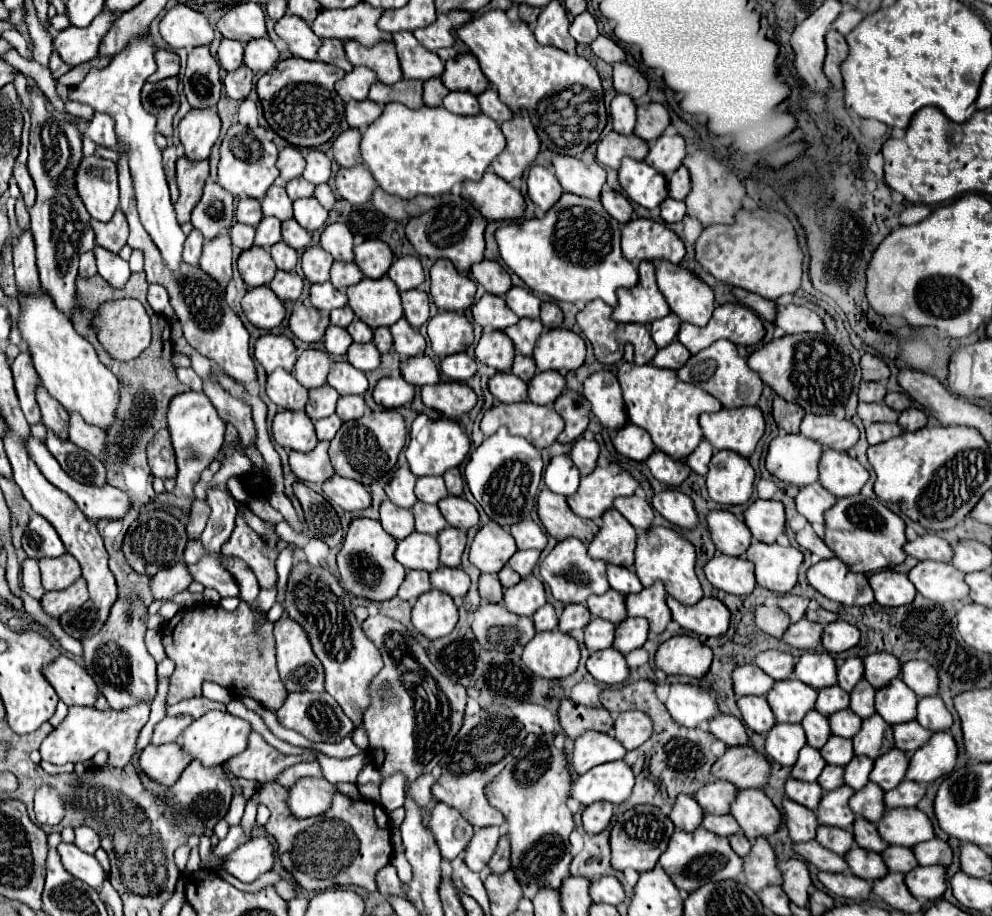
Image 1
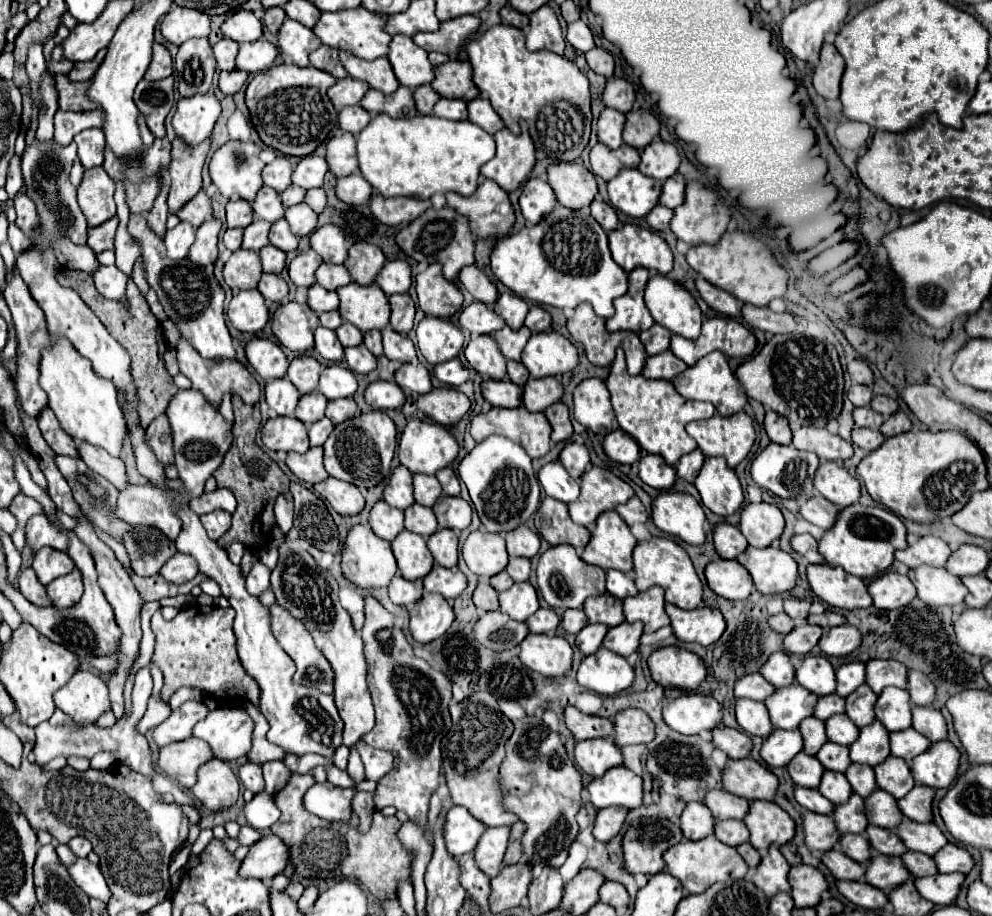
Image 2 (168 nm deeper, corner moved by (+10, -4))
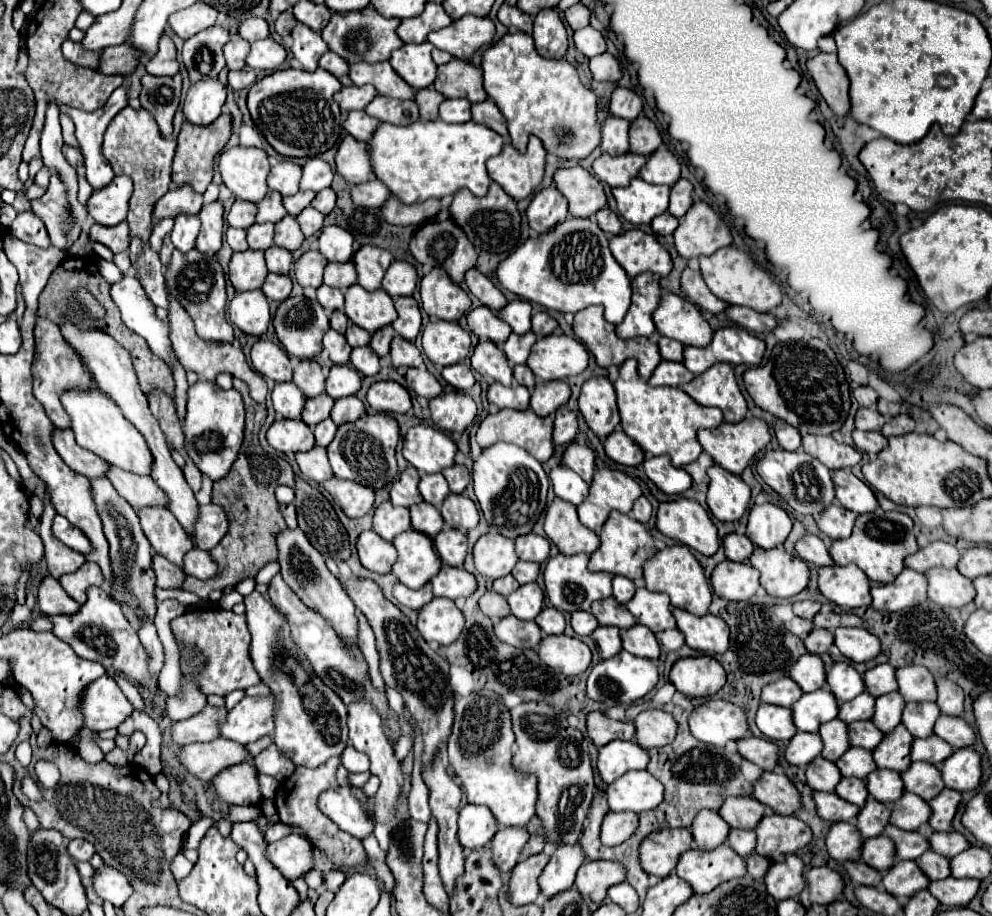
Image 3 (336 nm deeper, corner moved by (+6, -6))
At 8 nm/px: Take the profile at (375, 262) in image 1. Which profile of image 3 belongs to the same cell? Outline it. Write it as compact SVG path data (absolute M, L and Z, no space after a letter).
M362 246L352 262L358 270L358 284L366 290L378 290L382 284L382 278L392 262L392 254L388 250L382 250L378 246Z

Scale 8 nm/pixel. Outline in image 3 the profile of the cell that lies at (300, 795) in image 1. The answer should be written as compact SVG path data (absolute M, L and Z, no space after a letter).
M338 786L334 790L326 790L318 800L320 810L332 822L336 822L338 828L360 840L374 832L374 822L370 822L366 804L368 796L362 792L362 788L354 786Z

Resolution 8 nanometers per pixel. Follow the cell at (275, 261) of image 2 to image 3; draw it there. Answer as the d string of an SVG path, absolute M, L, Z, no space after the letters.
M270 246L266 250L266 266L274 274L288 274L292 266L292 252L280 246Z

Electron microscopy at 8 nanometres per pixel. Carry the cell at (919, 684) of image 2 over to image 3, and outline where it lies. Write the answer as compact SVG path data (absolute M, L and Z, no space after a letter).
M938 678L938 702L942 714L962 716L962 688L946 678Z

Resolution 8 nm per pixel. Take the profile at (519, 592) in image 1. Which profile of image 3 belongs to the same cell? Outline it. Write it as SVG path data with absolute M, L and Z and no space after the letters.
M536 582L524 584L508 596L508 604L514 616L522 620L534 620L544 608L544 592Z

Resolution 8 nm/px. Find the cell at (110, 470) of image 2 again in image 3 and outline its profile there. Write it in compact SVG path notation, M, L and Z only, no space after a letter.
M110 466L108 480L136 512L142 508L148 508L148 506L168 508L166 494L162 494L162 488L158 488L158 484L150 476L138 476L138 474L126 472L122 468Z

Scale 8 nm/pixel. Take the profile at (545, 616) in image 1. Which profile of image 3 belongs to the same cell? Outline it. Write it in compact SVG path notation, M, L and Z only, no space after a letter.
M552 606L542 610L542 614L536 618L536 624L542 628L544 634L562 634L566 628L564 614Z

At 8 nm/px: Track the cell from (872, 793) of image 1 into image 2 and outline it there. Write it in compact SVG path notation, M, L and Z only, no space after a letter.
M874 790L868 798L864 798L864 814L868 824L882 826L882 828L896 828L902 822L902 814L890 794L884 790Z

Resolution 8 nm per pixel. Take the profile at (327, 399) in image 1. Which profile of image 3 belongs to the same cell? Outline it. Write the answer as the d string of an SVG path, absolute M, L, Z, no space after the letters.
M320 394L316 398L308 398L306 406L304 406L304 412L302 412L302 420L310 428L314 428L318 422L322 422L322 420L326 420L330 416L332 404L334 404L334 400L328 394Z

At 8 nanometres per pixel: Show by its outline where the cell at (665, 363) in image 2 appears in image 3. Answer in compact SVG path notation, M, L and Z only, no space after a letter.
M662 360L652 378L648 380L650 386L682 386L686 382L690 382L694 378L694 374L682 364L682 362L668 362Z

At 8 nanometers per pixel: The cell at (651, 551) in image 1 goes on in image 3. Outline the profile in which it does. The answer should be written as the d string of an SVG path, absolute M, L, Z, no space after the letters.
M672 546L672 548L658 550L656 556L650 558L644 564L644 580L646 580L646 588L648 590L668 594L670 600L672 600L672 606L688 610L694 616L708 614L710 602L712 602L712 590L708 586L708 580L704 576L702 566L692 556L690 548L686 548L686 546Z

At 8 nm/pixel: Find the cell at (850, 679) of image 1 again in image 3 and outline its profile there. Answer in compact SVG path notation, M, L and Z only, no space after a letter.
M880 664L872 670L868 670L864 674L864 680L866 680L866 690L876 698L882 694L898 690L898 682L894 678L894 666L892 664Z

